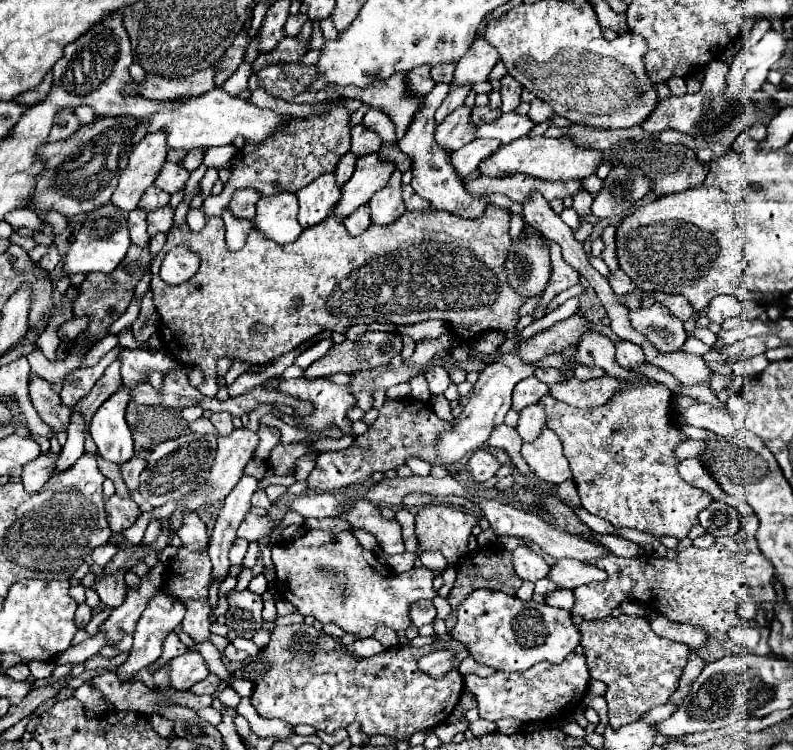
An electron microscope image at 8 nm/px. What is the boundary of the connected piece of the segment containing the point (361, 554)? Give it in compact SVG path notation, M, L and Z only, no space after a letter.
M308 530L298 540L272 546L272 562L276 566L278 592L284 600L288 600L296 608L298 614L312 616L322 624L334 622L344 632L356 634L356 638L370 638L380 624L392 630L406 630L408 626L412 626L408 618L410 604L420 598L432 600L436 596L436 590L432 588L434 576L428 568L422 566L401 574L394 573L378 562L378 558L370 550L364 550L360 546L352 530L340 532L338 536L332 536L330 532L320 532L320 530Z

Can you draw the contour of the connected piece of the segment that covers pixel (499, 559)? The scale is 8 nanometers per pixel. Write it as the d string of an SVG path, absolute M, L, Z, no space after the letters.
M480 548L476 552L468 552L458 564L456 564L456 582L454 582L454 588L450 590L450 596L448 596L448 602L452 606L452 612L446 616L446 630L452 632L452 628L456 626L456 610L458 610L458 604L470 594L474 592L476 588L490 588L490 590L499 590L508 594L508 596L514 596L516 590L522 586L522 578L516 576L514 568L512 568L512 552L504 550L504 548Z

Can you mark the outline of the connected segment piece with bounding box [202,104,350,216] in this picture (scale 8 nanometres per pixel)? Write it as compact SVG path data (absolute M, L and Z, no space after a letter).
M328 106L326 112L322 114L312 114L308 118L296 118L294 122L290 122L290 126L284 126L282 130L278 130L278 134L274 134L274 138L266 138L266 142L258 142L258 146L254 146L252 142L246 142L244 148L232 158L232 166L230 166L230 178L224 184L224 190L220 196L208 196L204 200L204 214L206 216L220 216L224 208L228 208L232 192L238 188L254 188L258 192L262 192L262 196L272 196L276 192L298 192L300 188L308 186L310 182L314 182L318 176L334 172L334 166L338 166L338 158L342 158L342 154L346 154L350 150L350 112L344 106Z

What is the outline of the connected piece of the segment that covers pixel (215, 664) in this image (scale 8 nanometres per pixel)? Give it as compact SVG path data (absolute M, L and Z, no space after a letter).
M211 642L200 643L189 649L199 651L205 659L209 671L229 682L229 674L221 660L221 654Z

